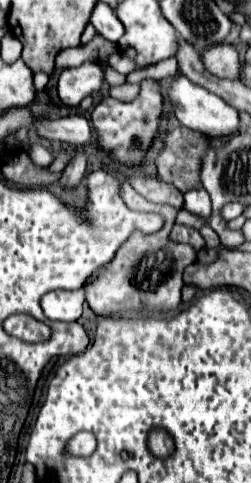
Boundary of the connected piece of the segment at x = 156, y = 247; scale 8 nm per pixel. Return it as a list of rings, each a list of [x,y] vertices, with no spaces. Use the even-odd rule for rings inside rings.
[[[120,180],[120,194],[124,198],[124,202],[146,202],[146,208],[138,208],[138,210],[154,210],[164,214],[166,224],[160,232],[156,234],[132,234],[116,252],[114,260],[108,262],[106,266],[102,266],[94,280],[86,284],[86,302],[88,306],[100,314],[122,314],[128,310],[142,310],[142,308],[158,308],[158,310],[172,310],[180,306],[180,292],[184,286],[182,274],[184,268],[196,262],[198,250],[194,250],[188,244],[178,244],[174,240],[170,240],[170,230],[176,224],[176,214],[180,212],[178,208],[170,206],[170,204],[152,204],[148,200],[144,200],[140,194],[136,194],[136,190],[132,188],[132,184],[128,180]]]

